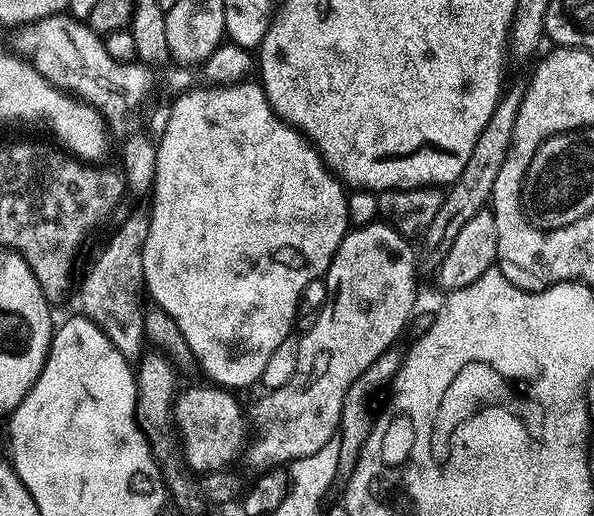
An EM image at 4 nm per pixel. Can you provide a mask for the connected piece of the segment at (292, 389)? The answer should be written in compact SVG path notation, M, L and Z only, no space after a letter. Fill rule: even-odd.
M376 219L370 225L361 225L352 228L347 234L347 238L341 243L333 263L327 268L325 278L326 284L335 285L335 294L323 305L323 310L315 317L315 322L307 329L307 334L299 341L299 358L295 361L295 374L284 383L280 389L275 389L259 405L259 421L263 424L263 438L255 445L255 461L259 467L275 467L280 463L290 463L301 459L305 455L313 455L313 451L321 451L321 447L332 444L336 440L341 423L341 413L347 392L357 379L361 379L361 374L368 369L369 363L377 359L386 349L392 348L396 344L395 340L403 333L403 328L407 325L407 320L411 317L411 312L415 309L415 249L410 240L393 225L388 225L382 220Z

